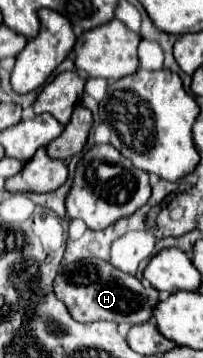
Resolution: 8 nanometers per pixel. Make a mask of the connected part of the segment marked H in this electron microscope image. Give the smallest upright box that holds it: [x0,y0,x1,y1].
[54,258,160,324]

